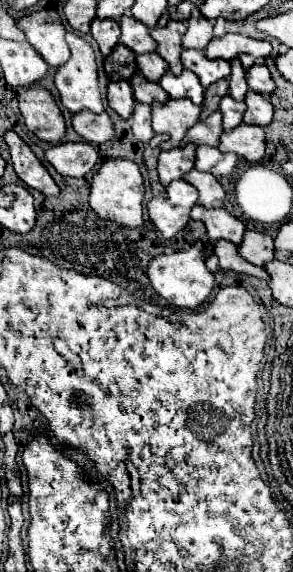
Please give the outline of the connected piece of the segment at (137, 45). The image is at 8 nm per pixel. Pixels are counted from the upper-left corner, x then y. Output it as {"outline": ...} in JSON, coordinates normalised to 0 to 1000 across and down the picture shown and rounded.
{"outline":[[[416,28],[410,31],[410,49],[416,49],[410,73],[430,84],[444,84],[464,94],[532,91],[532,70],[512,63],[505,49],[485,38],[464,38],[451,28]]]}

